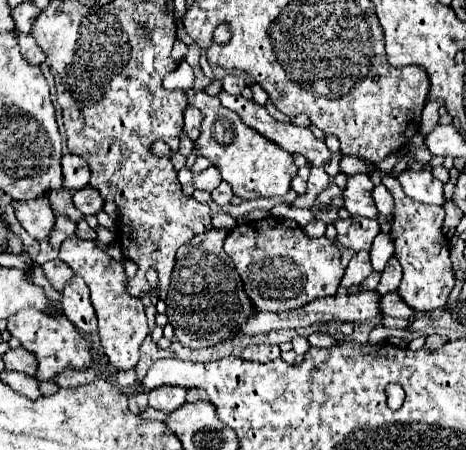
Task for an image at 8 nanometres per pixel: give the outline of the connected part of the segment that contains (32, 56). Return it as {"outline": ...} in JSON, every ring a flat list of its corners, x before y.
{"outline":[[22,34,22,36,18,36,18,40,20,40,20,52,22,52,22,56,30,62,30,64,42,64,44,62,44,52,42,52,42,48,36,44,36,40,34,40,34,36,30,36,30,34]]}

